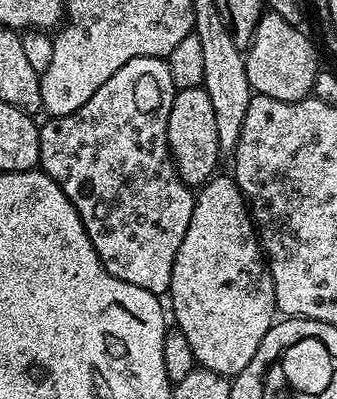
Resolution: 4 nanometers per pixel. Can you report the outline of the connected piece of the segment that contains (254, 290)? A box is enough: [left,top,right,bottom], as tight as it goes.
[167,174,278,377]

